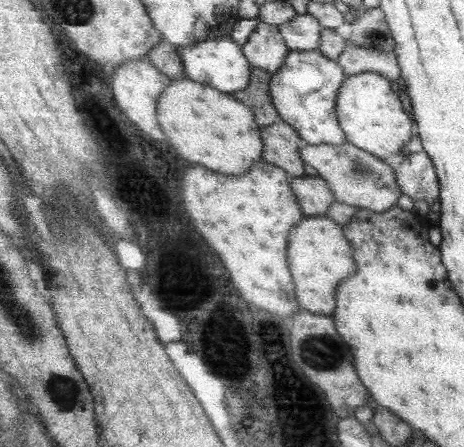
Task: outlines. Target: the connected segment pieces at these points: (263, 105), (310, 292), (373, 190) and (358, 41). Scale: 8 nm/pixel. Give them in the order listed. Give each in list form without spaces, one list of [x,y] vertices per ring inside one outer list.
[[[252,66],[248,87],[231,95],[252,107],[256,123],[261,127],[284,121],[272,101],[272,76],[270,72]]]
[[[326,214],[305,216],[290,234],[288,265],[291,266],[296,297],[300,308],[311,314],[332,316],[336,312],[336,296],[340,282],[356,273],[356,257],[353,244],[349,242],[344,227]]]
[[[345,141],[343,145],[307,145],[300,148],[301,158],[312,166],[332,187],[336,200],[349,206],[354,206],[362,209],[377,211],[378,213],[385,212],[397,204],[402,190],[397,182],[396,169],[385,164],[382,158],[371,154],[369,151],[363,150],[361,147],[355,146],[352,142]]]
[[[381,8],[363,9],[352,22],[349,45],[370,48],[381,52],[396,50],[393,32],[389,28],[386,14]]]

